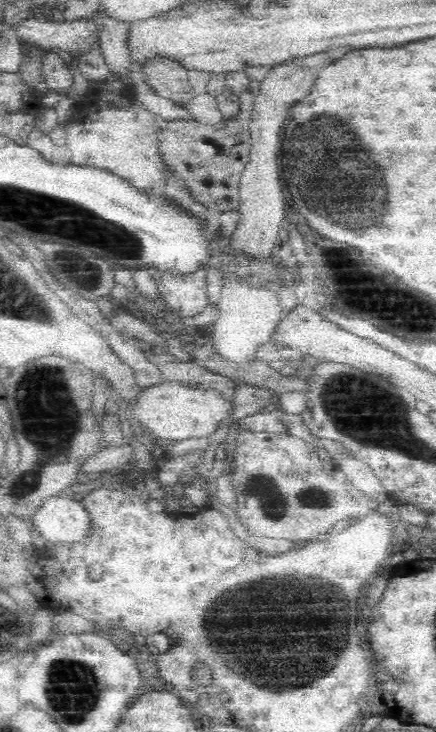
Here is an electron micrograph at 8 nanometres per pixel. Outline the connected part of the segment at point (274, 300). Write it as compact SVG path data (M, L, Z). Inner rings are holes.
M230 280L215 288L219 303L212 313L212 348L225 360L242 363L251 361L262 344L272 341L272 335L284 318L286 300L274 292L253 290L244 282Z

